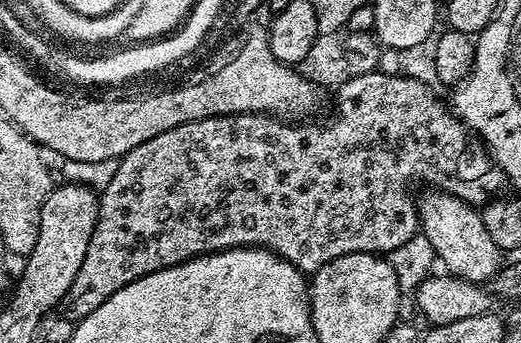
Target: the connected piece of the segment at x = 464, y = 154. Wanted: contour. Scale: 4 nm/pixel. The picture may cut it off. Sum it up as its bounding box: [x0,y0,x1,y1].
[60,70,492,318]

